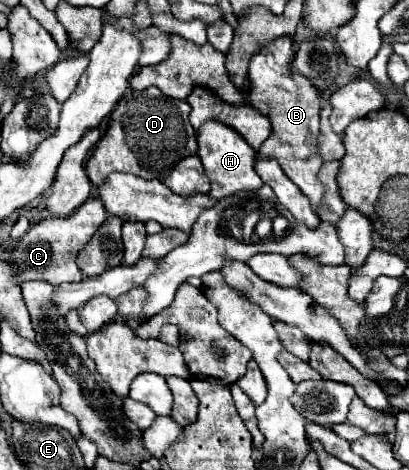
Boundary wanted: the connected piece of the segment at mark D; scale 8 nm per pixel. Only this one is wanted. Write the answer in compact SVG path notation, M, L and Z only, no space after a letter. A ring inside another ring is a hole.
M157 88L127 92L111 112L107 132L87 162L87 176L93 186L103 186L111 172L127 172L147 180L167 178L183 158L197 154L197 138L189 124L189 110L191 106L185 100L167 98Z

